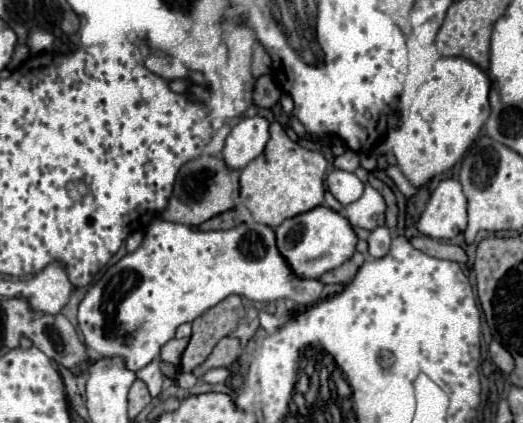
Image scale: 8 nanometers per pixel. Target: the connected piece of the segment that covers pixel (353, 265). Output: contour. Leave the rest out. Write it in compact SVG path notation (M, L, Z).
M354 252L354 256L352 258L348 258L340 268L336 268L334 272L330 270L330 272L326 272L322 278L320 278L320 282L322 284L336 284L336 282L350 282L354 276L356 276L356 272L360 270L360 266L364 264L364 256L360 254L360 252Z

